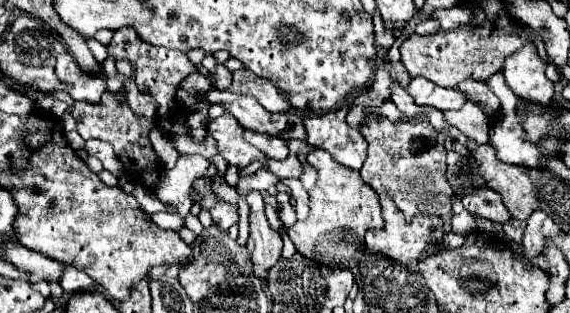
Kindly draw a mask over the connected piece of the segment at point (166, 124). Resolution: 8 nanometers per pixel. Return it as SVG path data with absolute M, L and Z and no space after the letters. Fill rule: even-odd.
M133 28L115 30L115 36L113 36L111 44L107 46L107 52L111 56L115 56L117 60L125 58L125 60L133 62L137 88L139 88L139 92L145 92L145 94L149 92L149 96L155 98L155 102L157 102L157 126L173 140L179 154L201 154L205 158L211 158L217 154L217 144L213 144L213 140L209 140L207 132L203 136L203 142L193 142L189 136L189 130L187 130L184 112L175 114L176 86L196 70L196 66L186 54L177 52L177 50L167 50L167 48L157 48L157 46L145 44Z

